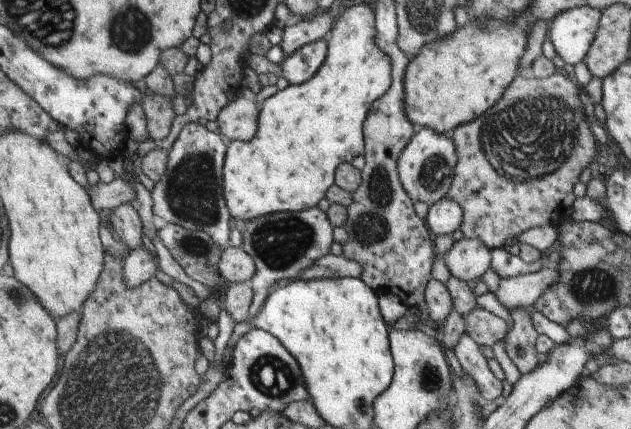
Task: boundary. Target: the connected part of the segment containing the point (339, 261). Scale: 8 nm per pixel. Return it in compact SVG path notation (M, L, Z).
M327 254L323 258L319 258L315 264L311 264L311 268L307 268L301 276L287 280L287 283L296 280L319 280L322 278L359 278L364 268L359 262L353 262L349 258L345 258L342 254Z

